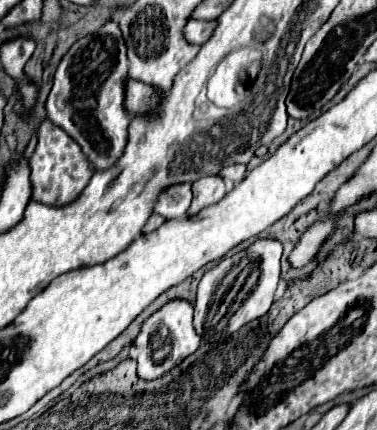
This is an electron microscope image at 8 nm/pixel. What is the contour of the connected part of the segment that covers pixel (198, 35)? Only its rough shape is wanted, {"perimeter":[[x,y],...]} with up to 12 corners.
{"perimeter":[[188,20],[184,38],[190,44],[204,44],[212,30],[212,22]]}

